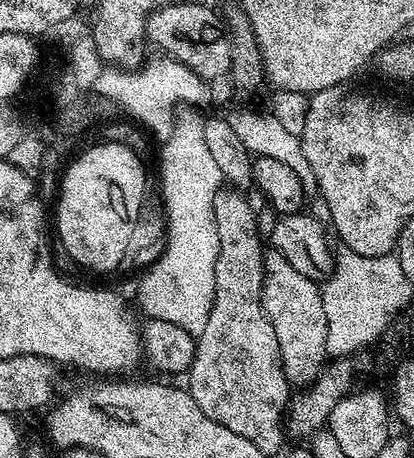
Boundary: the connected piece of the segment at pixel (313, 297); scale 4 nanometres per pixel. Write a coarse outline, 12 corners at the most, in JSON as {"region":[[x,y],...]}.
{"region":[[274,247],[263,310],[288,386],[316,381],[329,357],[323,295]]}

